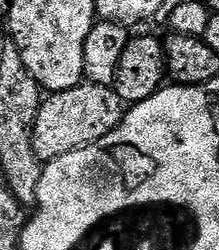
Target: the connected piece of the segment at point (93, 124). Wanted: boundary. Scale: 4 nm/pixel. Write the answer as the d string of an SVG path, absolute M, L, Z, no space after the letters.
M82 83L65 93L45 96L40 103L40 116L32 128L32 146L42 163L62 159L113 133L124 122L125 112L124 100L111 85Z

